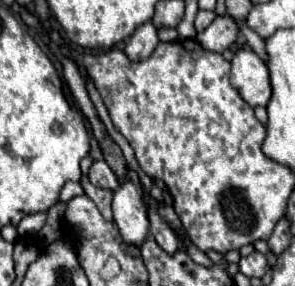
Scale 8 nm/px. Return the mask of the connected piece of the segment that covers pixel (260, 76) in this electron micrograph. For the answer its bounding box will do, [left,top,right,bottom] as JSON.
[231,48,271,106]

